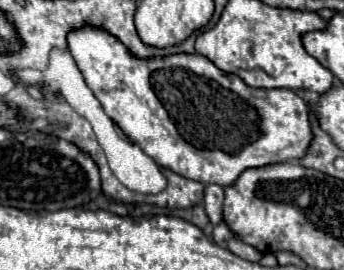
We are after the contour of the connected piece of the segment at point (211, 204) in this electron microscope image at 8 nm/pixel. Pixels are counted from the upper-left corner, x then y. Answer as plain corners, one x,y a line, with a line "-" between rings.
207,185
205,187
205,211
211,219
213,225
221,223
221,209
223,209
223,199
225,199
225,191
221,185

